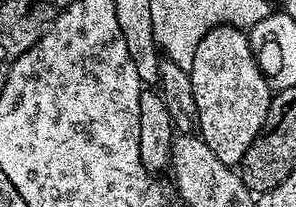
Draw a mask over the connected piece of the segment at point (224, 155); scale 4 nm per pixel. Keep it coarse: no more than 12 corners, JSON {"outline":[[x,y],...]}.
{"outline":[[231,23],[198,41],[198,134],[235,168],[274,88]]}

